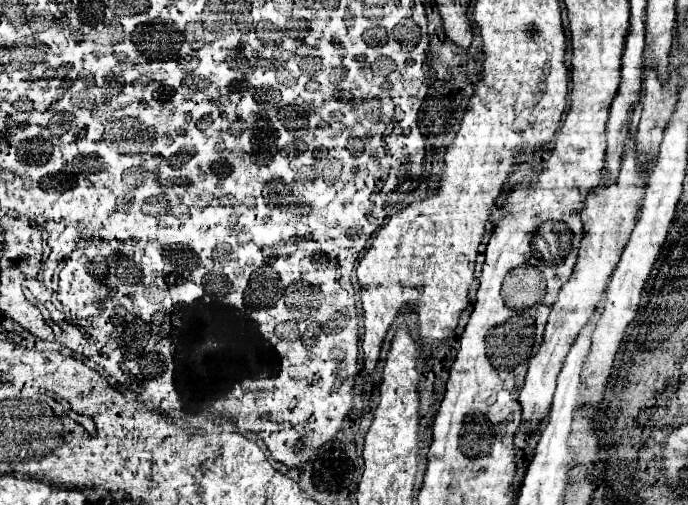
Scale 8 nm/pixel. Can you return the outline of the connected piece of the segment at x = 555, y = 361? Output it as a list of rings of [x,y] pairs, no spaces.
[[[632,130],[632,136],[628,136],[628,140],[626,140],[622,170],[620,170],[616,182],[612,186],[600,184],[598,188],[594,188],[594,192],[586,200],[586,208],[582,210],[584,238],[580,244],[578,262],[574,266],[570,280],[560,290],[558,302],[554,304],[554,308],[550,312],[546,332],[544,332],[544,342],[542,342],[538,354],[530,360],[526,382],[520,392],[522,432],[526,436],[538,432],[542,422],[548,418],[548,412],[552,406],[552,396],[556,390],[556,378],[564,364],[564,356],[568,354],[568,348],[572,348],[572,340],[576,340],[584,322],[588,322],[592,318],[592,312],[596,312],[596,308],[602,302],[602,294],[608,286],[612,272],[616,270],[620,252],[624,250],[624,240],[628,240],[628,236],[634,228],[636,208],[638,208],[638,202],[644,198],[644,190],[646,190],[644,182],[646,182],[646,176],[640,172],[640,162],[636,160],[634,130]]]

